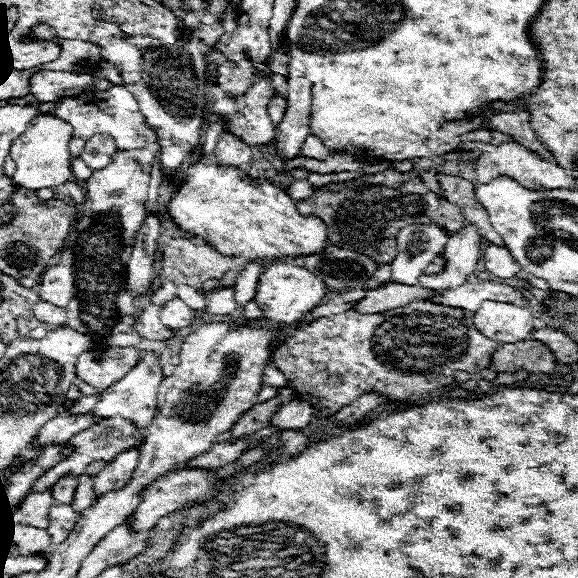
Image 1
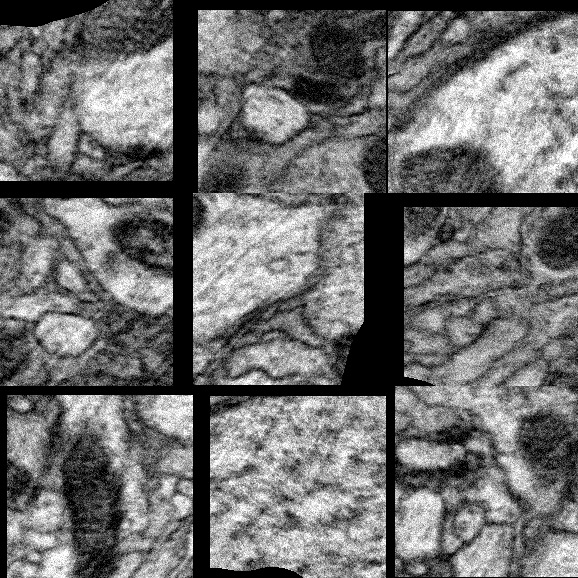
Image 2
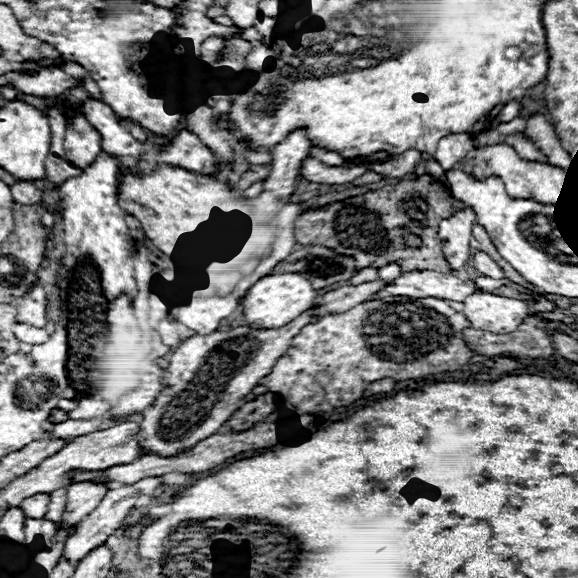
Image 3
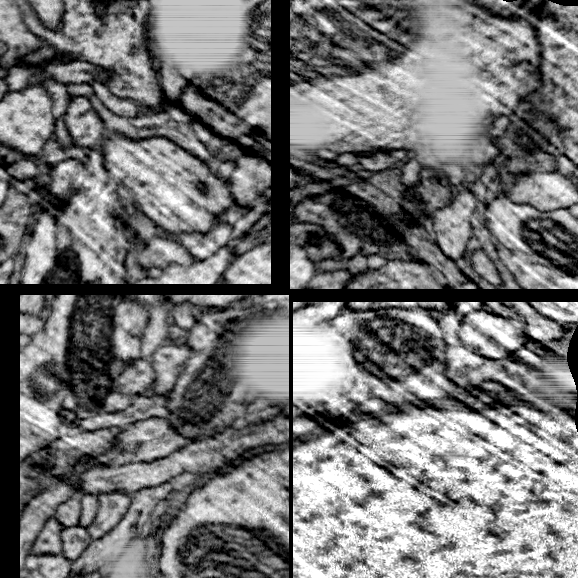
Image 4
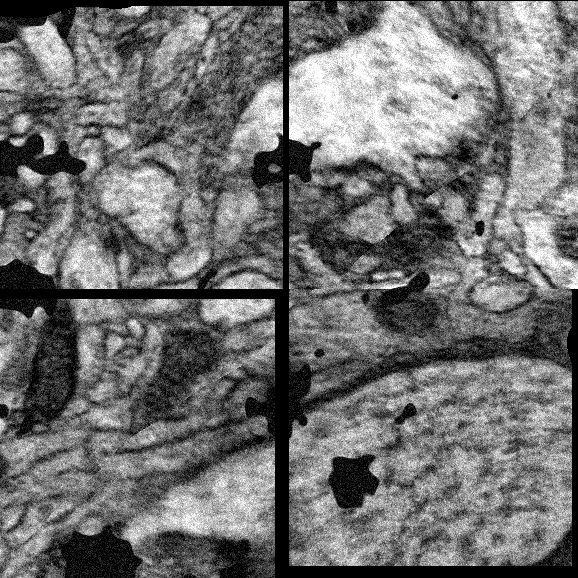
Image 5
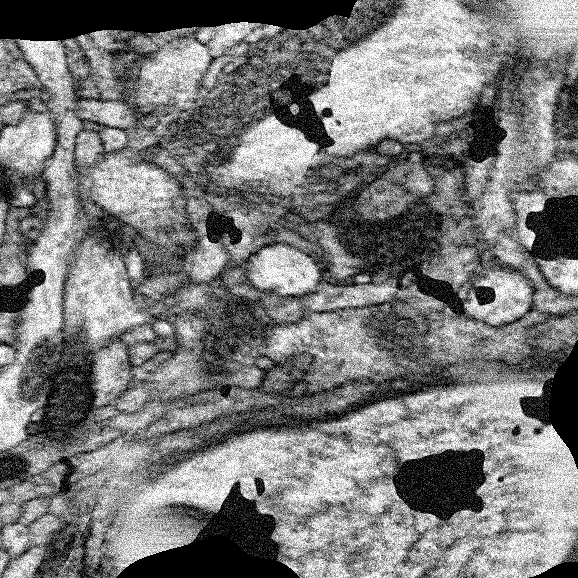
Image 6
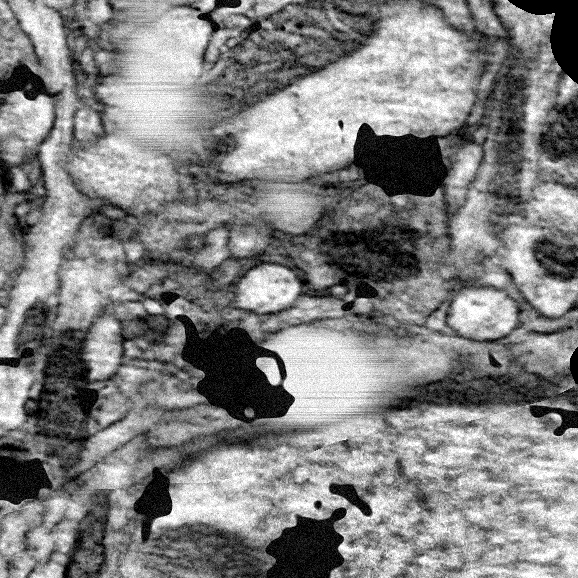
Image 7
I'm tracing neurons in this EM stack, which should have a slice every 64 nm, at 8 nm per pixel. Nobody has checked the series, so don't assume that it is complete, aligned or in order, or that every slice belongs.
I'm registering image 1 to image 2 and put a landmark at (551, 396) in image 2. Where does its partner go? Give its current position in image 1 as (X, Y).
(141, 20)

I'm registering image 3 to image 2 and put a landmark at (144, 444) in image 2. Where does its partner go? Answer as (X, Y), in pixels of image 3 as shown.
(142, 257)

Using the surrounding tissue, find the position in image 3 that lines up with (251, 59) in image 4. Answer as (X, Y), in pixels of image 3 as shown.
(297, 70)

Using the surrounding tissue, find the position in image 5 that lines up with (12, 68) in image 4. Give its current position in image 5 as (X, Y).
(19, 116)

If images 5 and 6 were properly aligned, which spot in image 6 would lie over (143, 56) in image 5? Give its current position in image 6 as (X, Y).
(138, 68)

